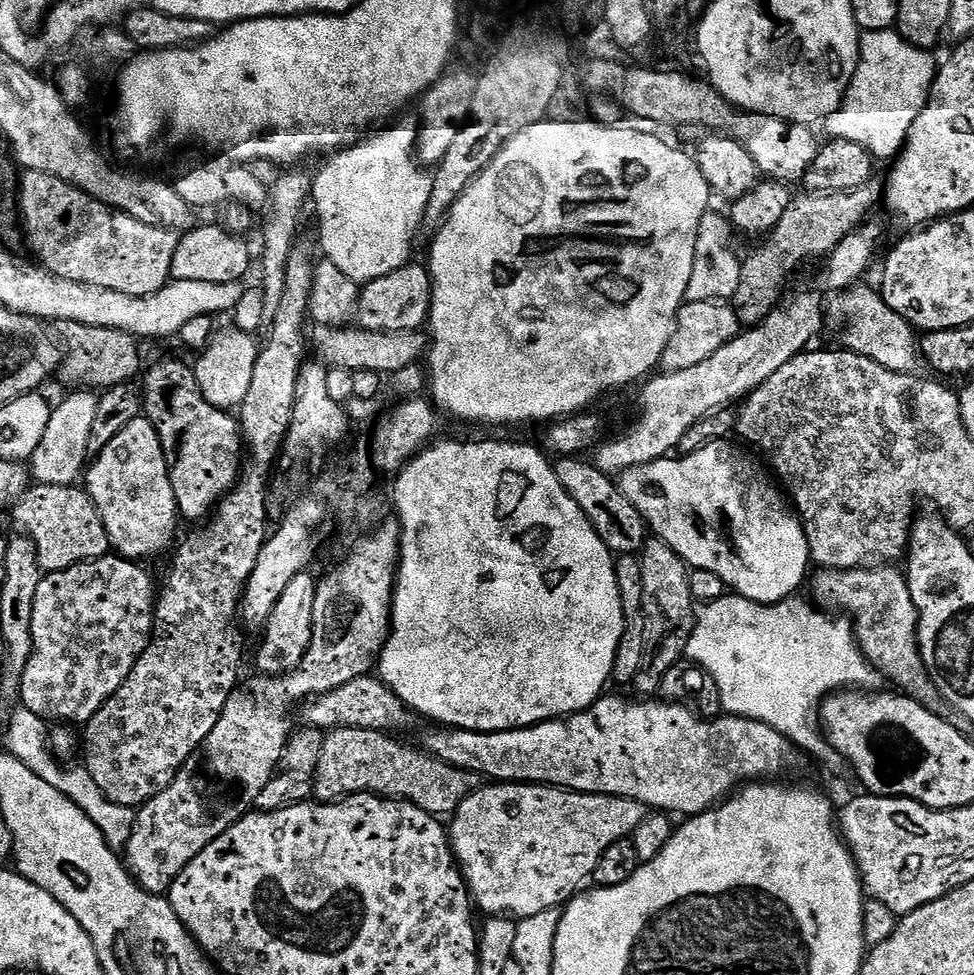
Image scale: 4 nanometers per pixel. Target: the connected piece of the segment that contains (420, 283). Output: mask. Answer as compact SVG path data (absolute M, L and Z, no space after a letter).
M409 262L406 266L402 266L398 270L394 270L394 274L386 274L377 280L370 280L367 284L363 285L360 290L360 302L356 306L356 315L354 317L355 323L361 328L370 330L371 332L414 332L423 329L428 323L428 315L432 313L432 274L427 267L424 268L417 262Z

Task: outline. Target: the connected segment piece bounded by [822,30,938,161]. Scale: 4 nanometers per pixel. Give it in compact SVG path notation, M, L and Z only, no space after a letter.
M899 31L861 32L860 61L852 84L840 108L822 122L836 142L857 144L872 153L877 161L891 161L906 139L904 96L927 97L938 71L938 60L931 51L914 46Z

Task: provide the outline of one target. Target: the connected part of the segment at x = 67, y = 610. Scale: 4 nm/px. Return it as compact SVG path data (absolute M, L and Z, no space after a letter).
M119 554L87 560L61 572L47 573L40 581L38 595L34 597L32 653L20 683L18 697L22 707L49 722L63 722L68 726L87 724L115 694L118 686L126 682L136 660L142 658L146 646L152 640L157 601L158 587L152 581L151 574L137 561Z

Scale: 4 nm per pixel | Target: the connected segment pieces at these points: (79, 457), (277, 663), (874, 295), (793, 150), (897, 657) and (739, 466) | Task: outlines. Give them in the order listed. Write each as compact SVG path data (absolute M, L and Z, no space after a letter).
M72 390L67 395L60 405L57 403L53 407L50 426L46 426L46 434L42 434L42 442L38 442L38 450L34 450L32 455L30 476L36 484L72 486L85 471L89 459L87 443L93 429L98 396L92 390Z
M311 571L298 574L282 598L278 598L278 606L270 614L268 623L263 629L264 641L260 644L260 653L256 656L256 664L265 676L285 676L287 672L298 667L306 650L310 646L312 637L312 623L314 622L314 598L316 597L317 577L312 577Z
M860 282L848 288L840 298L840 312L848 323L844 328L843 344L847 351L870 358L886 366L886 370L909 374L917 371L916 359L919 361L922 356L918 347L917 333L898 313L890 310L890 306L877 289L875 292L874 289L867 288L864 282Z
M741 113L737 115L730 129L733 139L754 158L757 168L769 179L795 184L803 181L810 163L817 157L820 142L814 136L811 127L805 124L791 124L787 120L760 113Z
M899 567L825 568L817 571L816 581L812 584L812 592L817 600L815 603L828 610L845 608L848 611L845 612L847 619L854 625L856 639L868 663L879 669L887 679L889 676L894 683L901 684L896 686L920 703L928 705L931 712L947 717L950 712L948 703L933 684L920 656L920 615L910 598L907 575L896 568Z
M727 439L715 440L712 444L702 446L702 450L683 458L675 458L676 460L672 460L674 458L665 458L652 461L646 465L634 466L619 474L618 483L622 494L626 494L626 498L630 498L630 506L634 506L634 510L638 510L638 514L642 514L642 518L649 529L659 539L664 540L687 562L689 569L714 570L714 574L718 574L718 578L722 578L725 589L731 590L735 595L744 596L746 599L753 600L759 604L778 604L781 600L789 599L793 594L799 593L796 591L799 590L800 583L803 582L808 568L810 569L808 539L804 533L804 522L799 515L794 514L793 509L786 503L785 493L777 487L773 477L767 471L765 471L766 473L760 472L759 466L752 464L751 458L743 452L743 450L745 451L743 447L740 447L741 449L735 448L734 445L728 443Z

